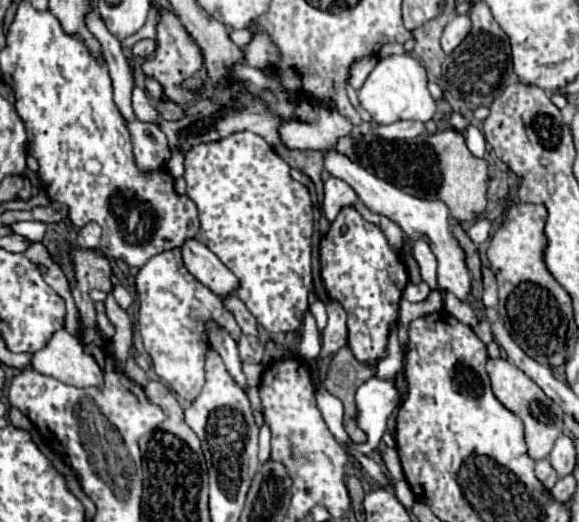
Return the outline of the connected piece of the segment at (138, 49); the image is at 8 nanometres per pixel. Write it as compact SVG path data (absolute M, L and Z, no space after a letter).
M140 40L140 42L134 44L132 54L134 54L134 56L150 56L154 50L156 50L154 40Z

